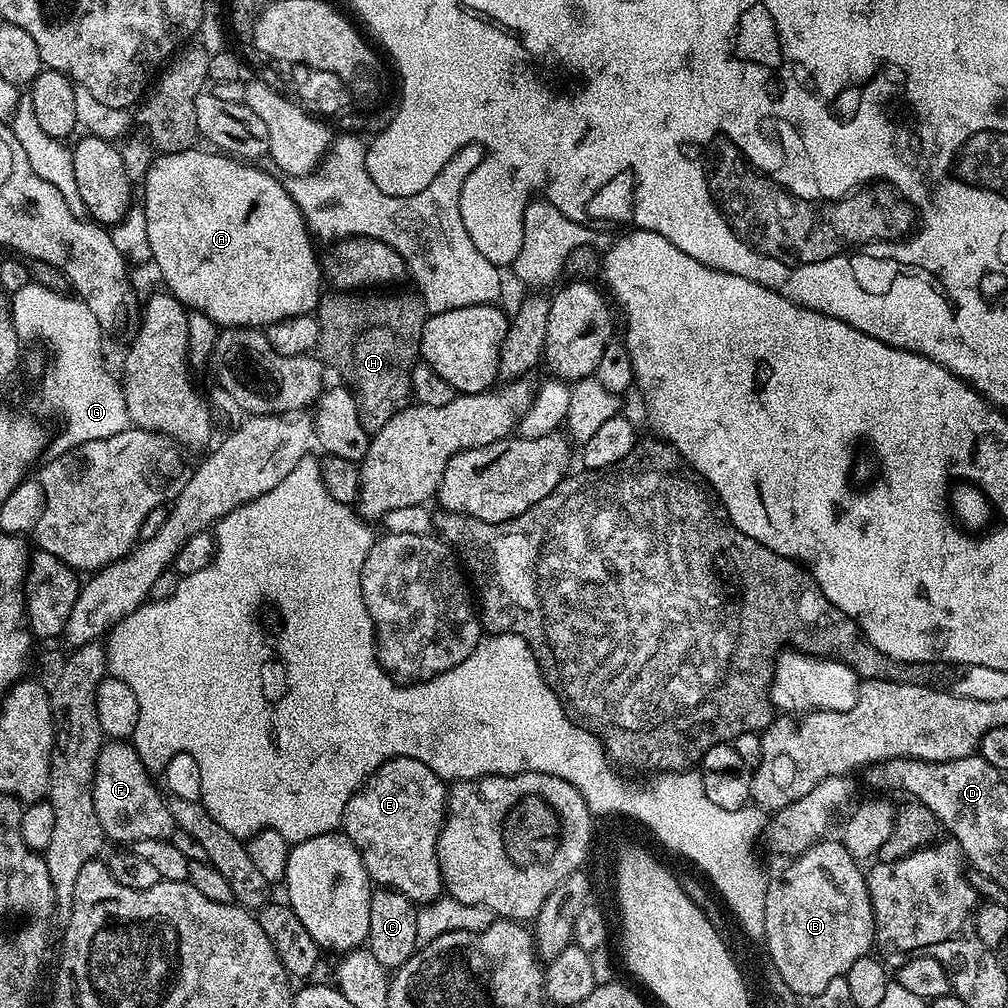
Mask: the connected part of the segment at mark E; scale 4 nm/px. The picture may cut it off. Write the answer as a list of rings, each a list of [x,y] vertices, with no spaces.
[[[395,756],[368,778],[367,782],[352,795],[350,802],[346,802],[342,832],[358,850],[368,871],[368,879],[373,885],[401,892],[417,906],[440,899],[445,886],[438,864],[436,843],[448,811],[449,791],[446,781],[422,762],[409,756]]]

